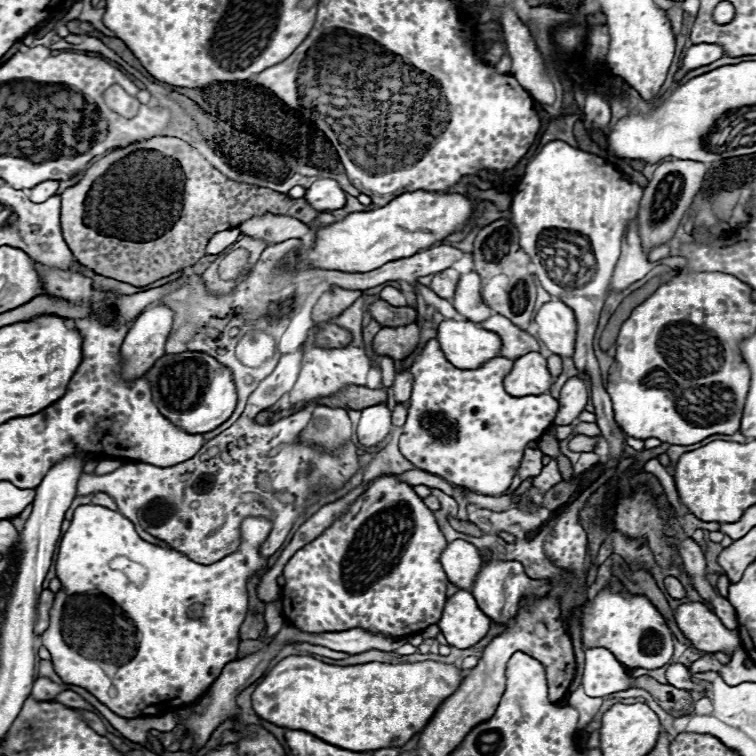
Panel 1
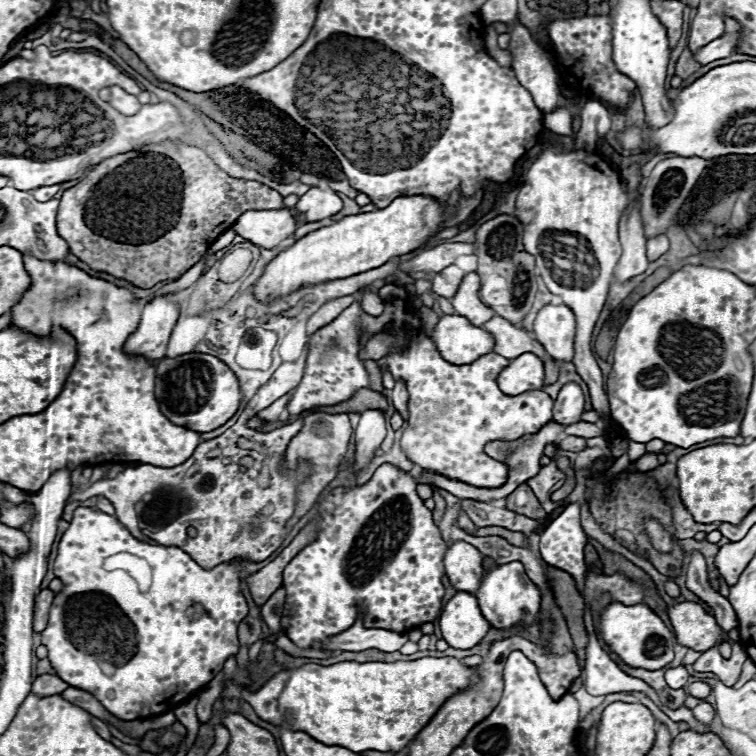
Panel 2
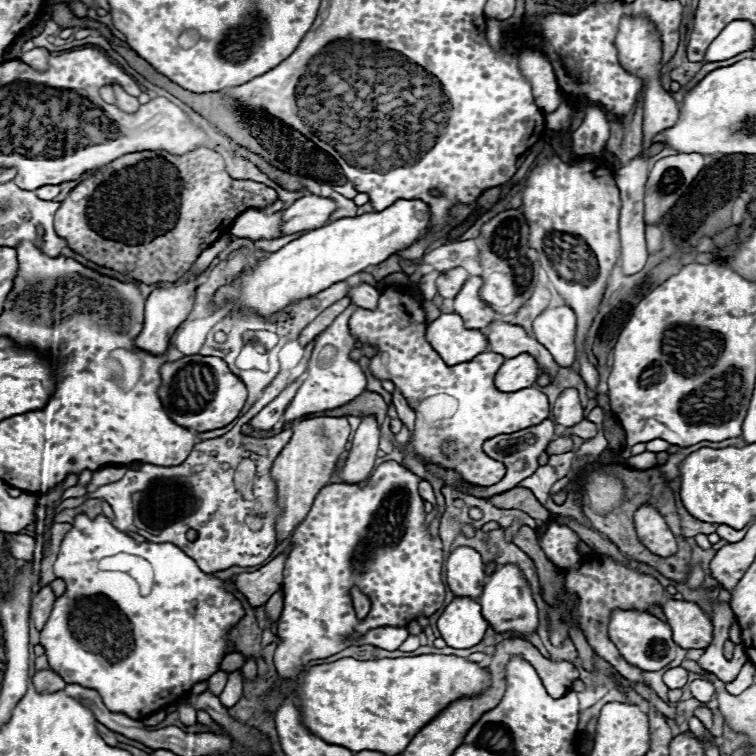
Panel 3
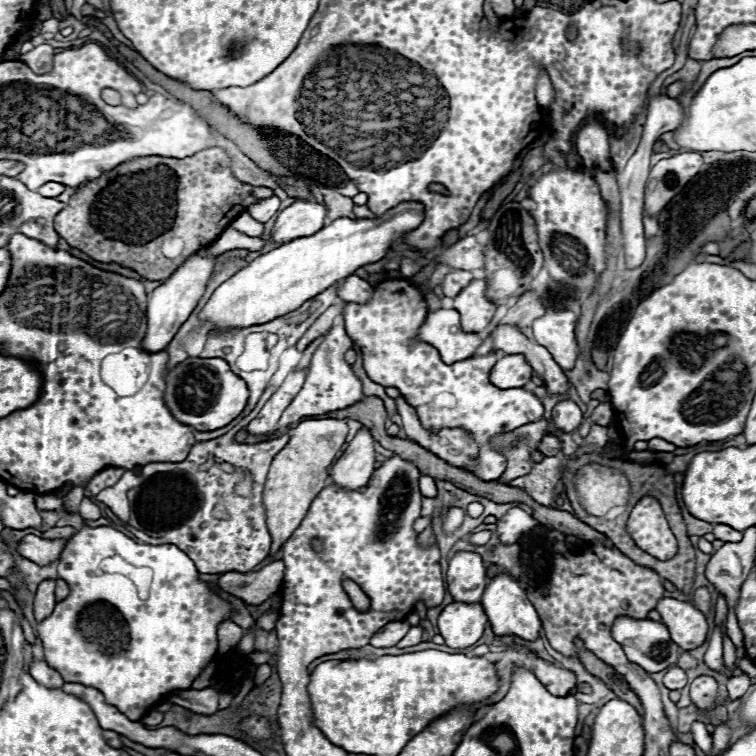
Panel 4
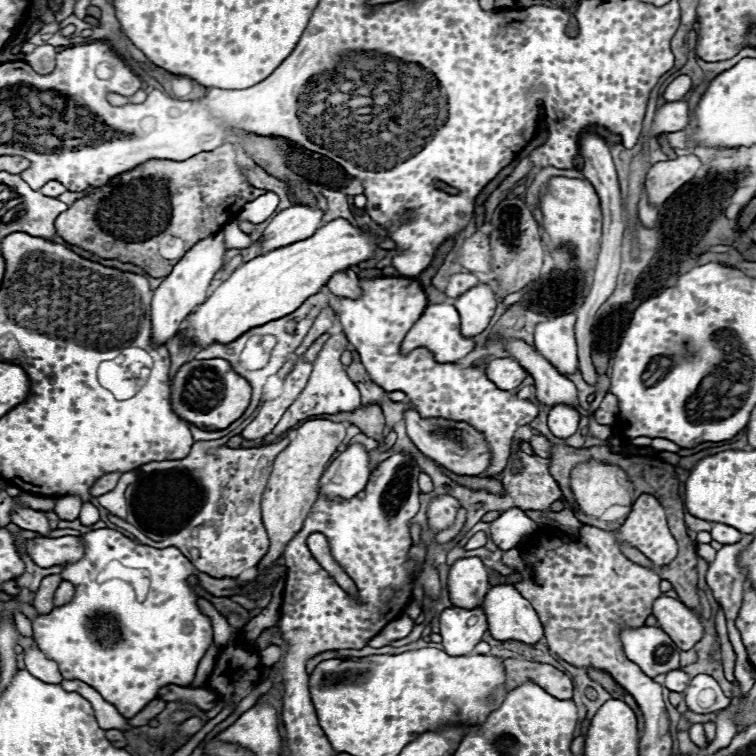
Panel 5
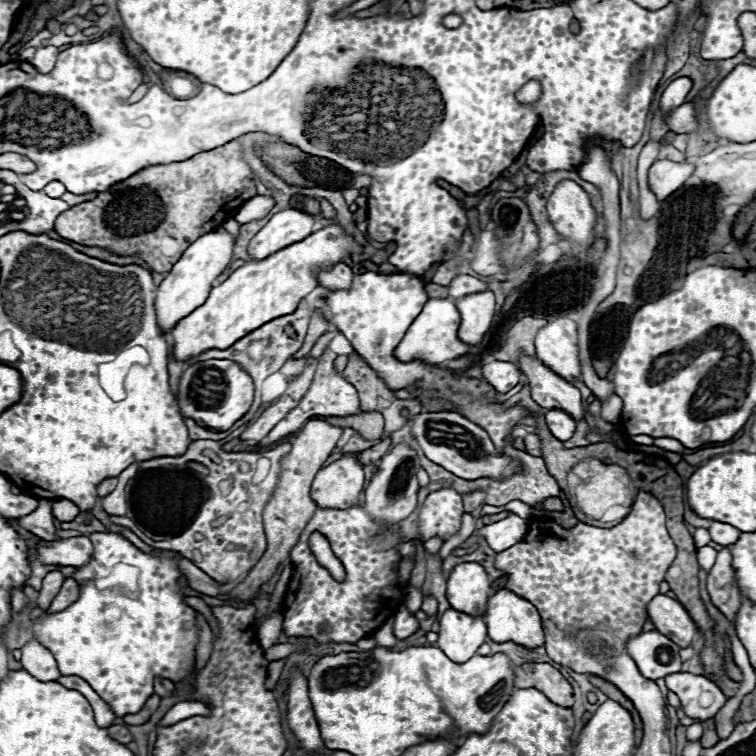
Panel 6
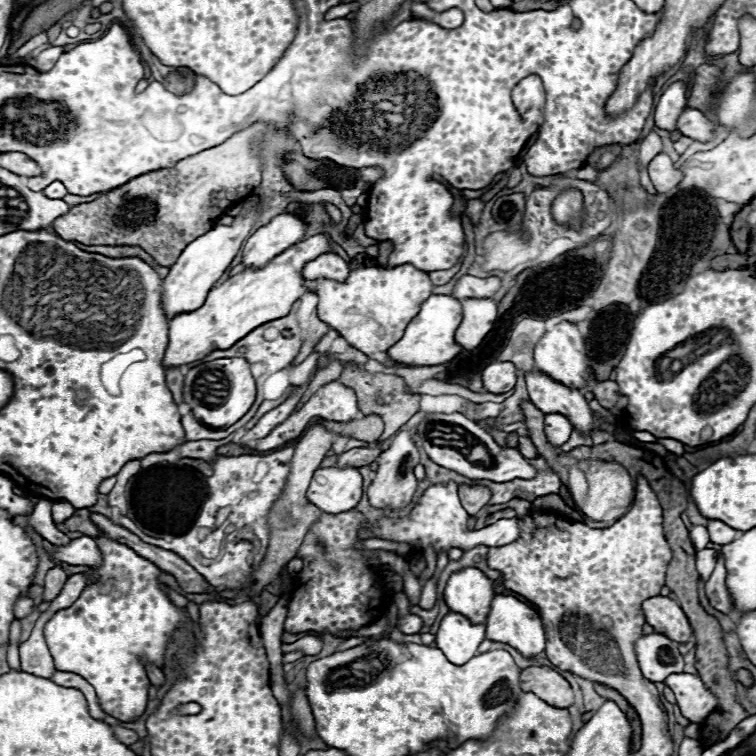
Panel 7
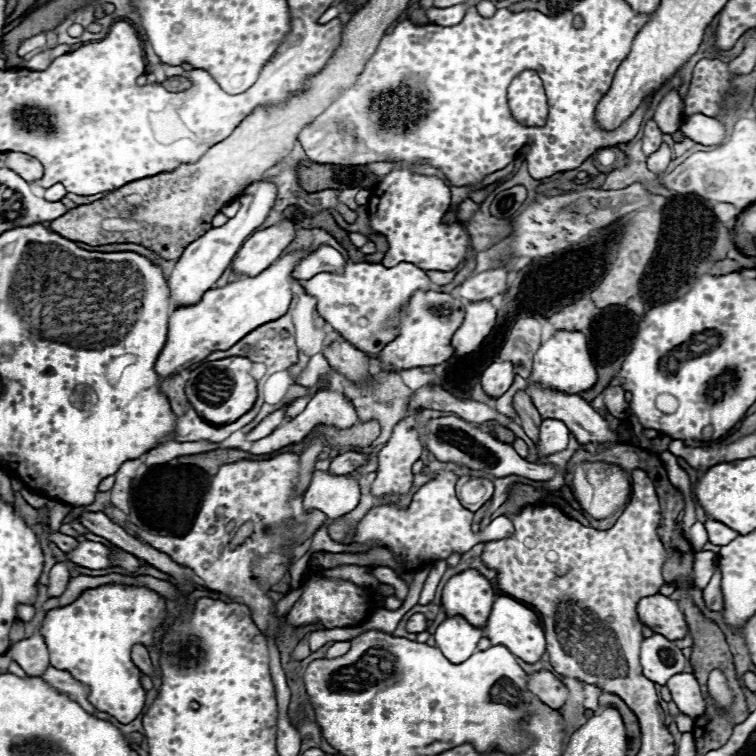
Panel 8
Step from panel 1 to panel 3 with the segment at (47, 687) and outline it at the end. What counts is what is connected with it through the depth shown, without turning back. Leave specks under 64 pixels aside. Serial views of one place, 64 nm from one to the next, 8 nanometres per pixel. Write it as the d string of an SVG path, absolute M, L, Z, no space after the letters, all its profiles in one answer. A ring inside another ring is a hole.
M52 670L36 672L34 678L32 678L32 682L34 682L34 688L36 688L38 692L46 692L46 694L60 692L60 690L64 690L64 686L66 686L66 682L64 682L56 672L52 672Z

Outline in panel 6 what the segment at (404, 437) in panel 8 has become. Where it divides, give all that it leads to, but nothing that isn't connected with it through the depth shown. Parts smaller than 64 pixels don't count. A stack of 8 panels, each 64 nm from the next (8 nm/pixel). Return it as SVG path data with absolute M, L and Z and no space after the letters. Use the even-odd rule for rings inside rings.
M400 444L380 458L378 472L366 488L364 506L352 504L344 510L316 508L308 526L300 534L298 544L288 556L292 578L282 604L282 626L286 636L304 638L312 644L356 644L396 614L406 596L406 588L398 584L398 564L402 556L396 546L406 542L400 522L408 518L418 504L418 468L420 462L416 452ZM312 532L322 532L328 538L332 552L346 568L346 582L336 582L328 570L312 558L312 552L308 550L308 536Z

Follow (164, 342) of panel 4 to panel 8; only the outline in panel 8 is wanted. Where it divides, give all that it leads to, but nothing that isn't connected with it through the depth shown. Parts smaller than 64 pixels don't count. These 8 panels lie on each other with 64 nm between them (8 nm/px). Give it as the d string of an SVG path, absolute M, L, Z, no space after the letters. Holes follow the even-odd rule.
M260 180L250 184L242 194L240 194L240 210L234 218L230 218L224 226L220 228L210 228L204 236L200 236L198 240L194 240L192 244L186 246L184 254L178 258L170 278L168 278L168 288L170 288L170 300L176 306L192 306L196 302L200 302L200 298L204 296L204 292L208 292L216 280L222 276L222 272L230 266L232 258L236 256L236 252L240 250L240 246L244 244L244 238L248 238L268 216L270 208L274 206L276 200L276 186Z

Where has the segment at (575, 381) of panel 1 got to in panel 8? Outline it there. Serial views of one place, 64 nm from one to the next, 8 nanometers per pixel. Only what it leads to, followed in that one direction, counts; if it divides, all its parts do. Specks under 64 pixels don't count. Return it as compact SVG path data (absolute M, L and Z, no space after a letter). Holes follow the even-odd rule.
M546 418L540 426L540 444L536 446L538 458L564 450L568 444L568 436L570 436L570 430L568 426L564 426L564 422L556 418Z

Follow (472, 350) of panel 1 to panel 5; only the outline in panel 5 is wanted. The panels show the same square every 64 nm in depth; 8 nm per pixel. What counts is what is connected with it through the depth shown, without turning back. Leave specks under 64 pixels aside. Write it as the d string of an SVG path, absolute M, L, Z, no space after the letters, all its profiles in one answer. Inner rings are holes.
M434 304L426 306L420 320L412 326L402 342L402 352L414 348L428 348L438 362L462 360L474 348L474 338L460 334L460 318L454 306Z

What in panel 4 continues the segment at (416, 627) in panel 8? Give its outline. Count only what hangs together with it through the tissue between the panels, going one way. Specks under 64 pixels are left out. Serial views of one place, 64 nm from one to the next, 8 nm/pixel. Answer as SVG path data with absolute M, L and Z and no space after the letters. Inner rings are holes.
M406 620L404 622L390 622L388 626L380 628L370 638L370 644L376 646L376 648L392 648L392 646L396 646L406 636L408 630L410 630L410 624Z

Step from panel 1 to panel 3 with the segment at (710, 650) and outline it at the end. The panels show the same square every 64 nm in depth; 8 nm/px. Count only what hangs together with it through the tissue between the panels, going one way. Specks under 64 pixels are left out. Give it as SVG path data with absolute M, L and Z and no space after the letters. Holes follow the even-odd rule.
M668 600L662 606L668 624L674 632L674 642L680 648L708 648L712 642L714 626L704 610L694 602L684 600Z

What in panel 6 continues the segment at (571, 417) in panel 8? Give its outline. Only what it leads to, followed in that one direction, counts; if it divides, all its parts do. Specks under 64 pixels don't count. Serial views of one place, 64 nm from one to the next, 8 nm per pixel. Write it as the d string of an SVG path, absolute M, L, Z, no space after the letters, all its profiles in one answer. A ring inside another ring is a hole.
M520 354L518 366L528 376L532 398L542 408L564 410L572 414L576 420L582 420L586 416L582 408L580 390L574 384L560 378L558 374L554 374L552 370L548 370L548 366L544 366L536 356Z

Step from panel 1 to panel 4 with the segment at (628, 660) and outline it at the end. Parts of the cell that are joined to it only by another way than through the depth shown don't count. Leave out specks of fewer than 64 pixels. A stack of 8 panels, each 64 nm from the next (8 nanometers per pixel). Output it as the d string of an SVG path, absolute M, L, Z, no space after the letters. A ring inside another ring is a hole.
M620 616L620 618L616 618L616 622L612 626L612 638L624 648L628 660L638 664L646 672L660 672L678 660L680 648L670 640L670 632L662 622L654 622L648 618L636 620L636 618Z

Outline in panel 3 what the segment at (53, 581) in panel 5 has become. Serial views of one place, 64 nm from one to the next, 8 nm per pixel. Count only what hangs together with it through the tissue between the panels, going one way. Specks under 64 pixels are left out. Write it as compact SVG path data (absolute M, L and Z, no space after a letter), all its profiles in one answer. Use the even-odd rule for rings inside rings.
M44 586L44 588L32 598L32 620L34 620L36 630L42 630L42 628L44 628L44 622L46 622L48 616L50 616L50 610L52 610L54 600L56 600L56 596L54 596L54 592L52 592L50 586Z

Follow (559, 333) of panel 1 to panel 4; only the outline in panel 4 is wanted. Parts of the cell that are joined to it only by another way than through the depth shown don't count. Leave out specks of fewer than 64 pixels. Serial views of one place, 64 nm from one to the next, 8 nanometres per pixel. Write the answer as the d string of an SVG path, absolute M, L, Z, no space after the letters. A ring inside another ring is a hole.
M556 310L534 320L534 336L544 346L562 370L574 368L578 358L578 344L574 336L578 316L572 310Z

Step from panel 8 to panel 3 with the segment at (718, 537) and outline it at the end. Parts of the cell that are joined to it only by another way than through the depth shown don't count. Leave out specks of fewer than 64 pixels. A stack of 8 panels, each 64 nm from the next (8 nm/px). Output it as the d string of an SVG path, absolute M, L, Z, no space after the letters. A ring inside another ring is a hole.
M720 524L716 532L718 532L718 536L720 536L720 538L724 538L724 540L728 540L728 542L738 542L740 538L744 538L746 530L748 530L748 526L746 526L746 528L742 528L742 530L734 530L734 528L726 526L726 524Z

